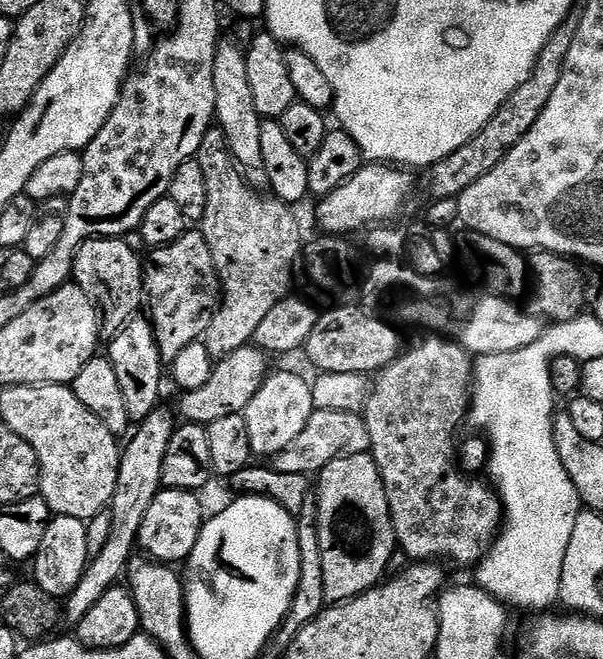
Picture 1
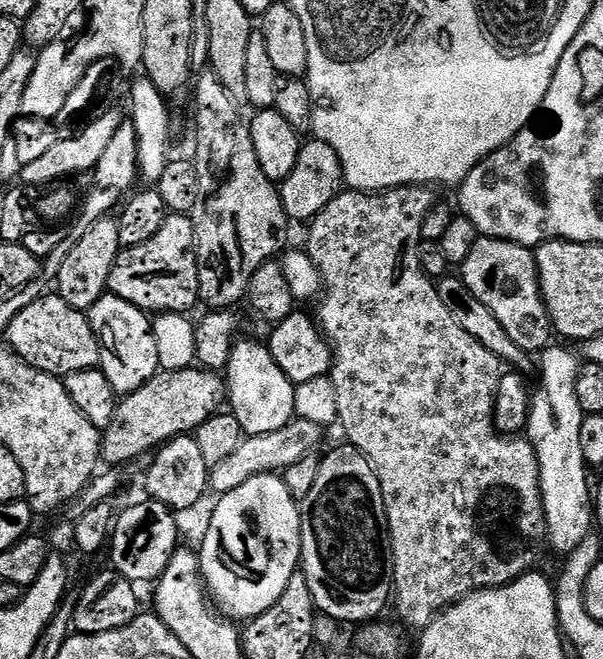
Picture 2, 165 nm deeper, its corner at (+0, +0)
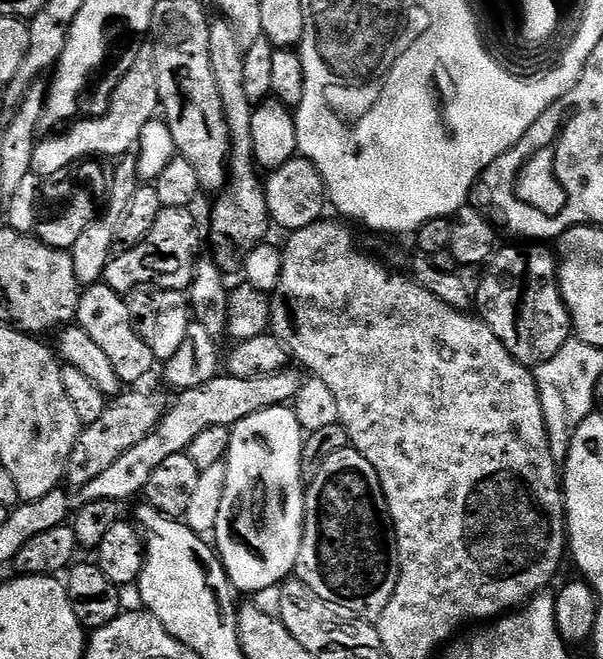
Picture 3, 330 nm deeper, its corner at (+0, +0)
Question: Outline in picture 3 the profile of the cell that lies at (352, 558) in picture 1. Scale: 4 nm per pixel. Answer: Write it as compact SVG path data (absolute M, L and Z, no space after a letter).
M351 446L333 454L307 485L304 493L304 537L298 550L294 576L299 583L318 594L318 598L369 622L378 619L394 594L400 577L400 556L396 552L396 533L392 530L388 503L374 466L370 466L370 462L366 462L366 458Z

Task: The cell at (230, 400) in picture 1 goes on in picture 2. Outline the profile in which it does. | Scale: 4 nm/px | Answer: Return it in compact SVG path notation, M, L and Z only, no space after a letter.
M196 366L173 372L161 370L146 382L146 386L134 390L117 403L114 422L102 432L100 454L103 463L108 466L128 464L139 456L147 457L175 436L195 434L198 426L221 411L225 404L226 380L221 373Z

